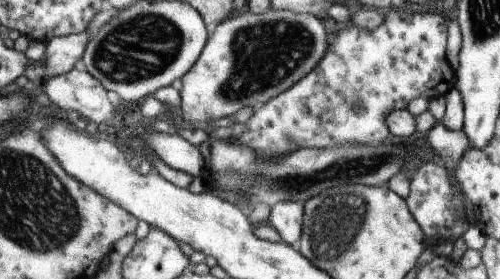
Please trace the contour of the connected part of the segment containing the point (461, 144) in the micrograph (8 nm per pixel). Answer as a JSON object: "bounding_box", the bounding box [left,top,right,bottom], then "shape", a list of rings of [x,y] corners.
{"bounding_box":[426,121,470,192],"shape":[[[441,121],[436,122],[436,126],[432,126],[426,133],[426,144],[436,152],[436,156],[442,160],[444,168],[452,182],[452,186],[462,192],[462,186],[458,184],[454,170],[462,158],[462,154],[469,148],[470,140],[466,136],[463,128],[460,130],[448,130]]]}

